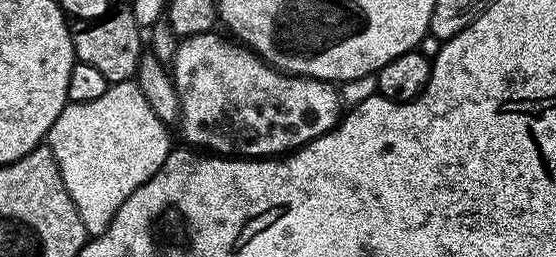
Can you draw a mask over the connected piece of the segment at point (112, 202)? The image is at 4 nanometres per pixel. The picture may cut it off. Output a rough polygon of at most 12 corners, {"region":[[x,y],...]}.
{"region":[[134,81],[67,102],[48,146],[87,236],[161,171]]}

